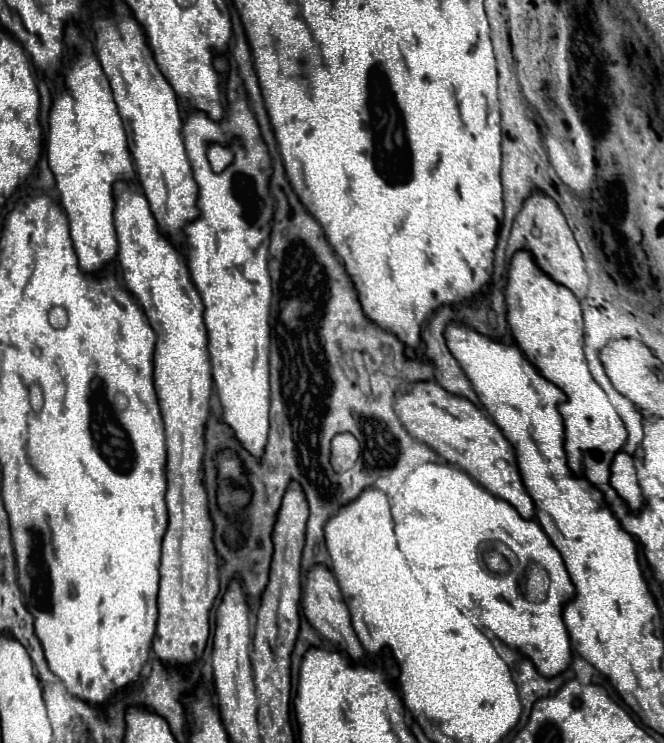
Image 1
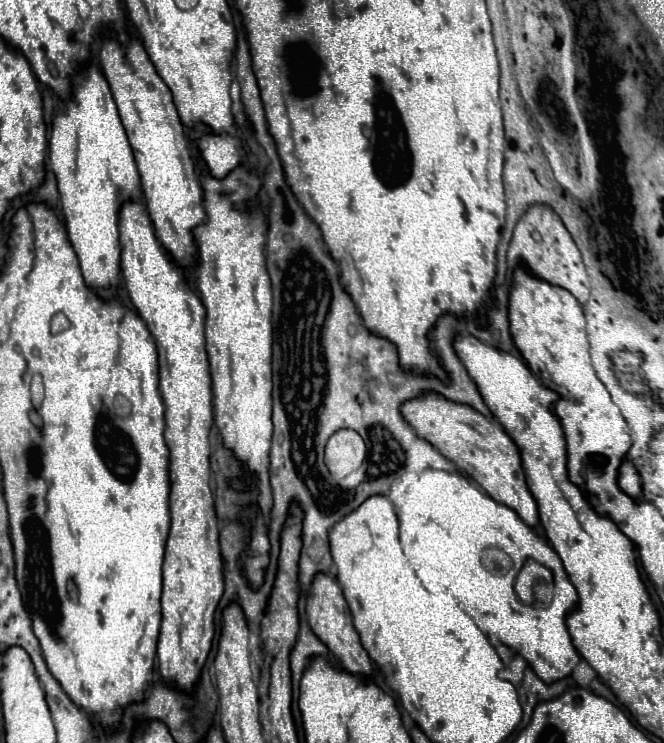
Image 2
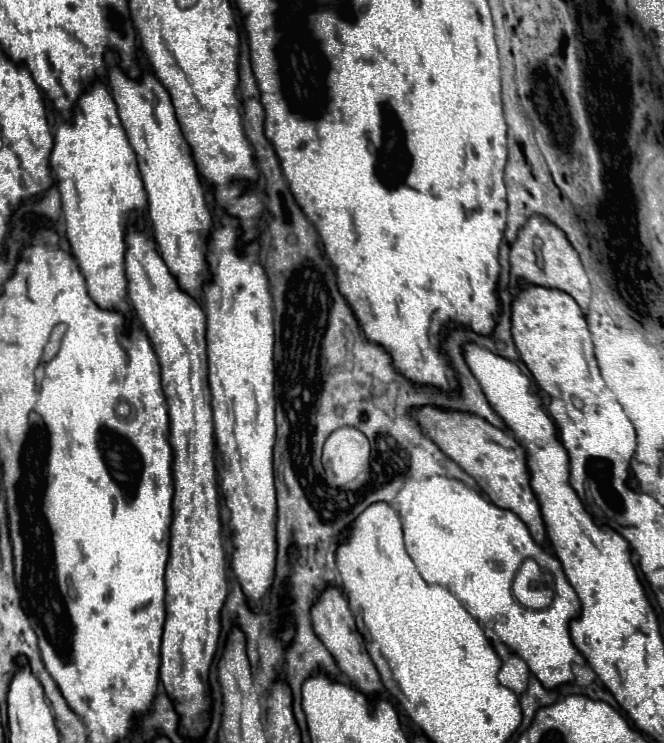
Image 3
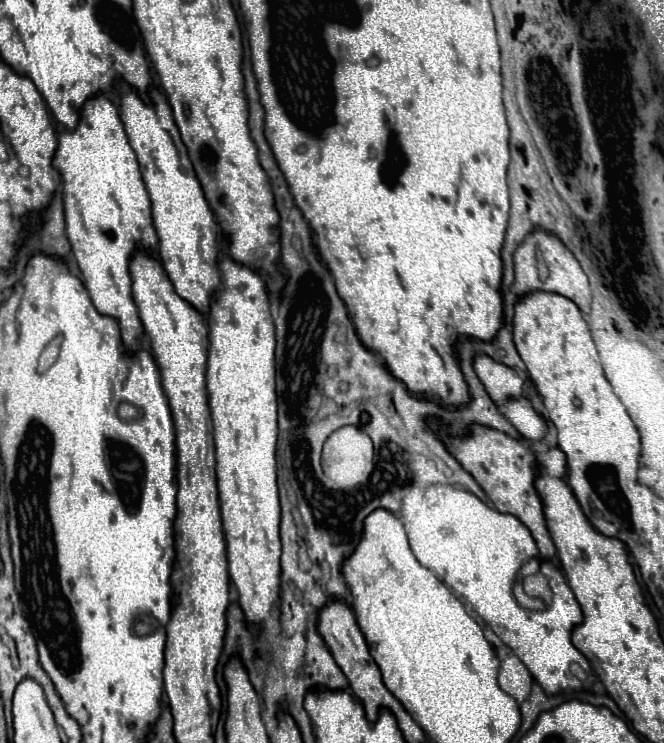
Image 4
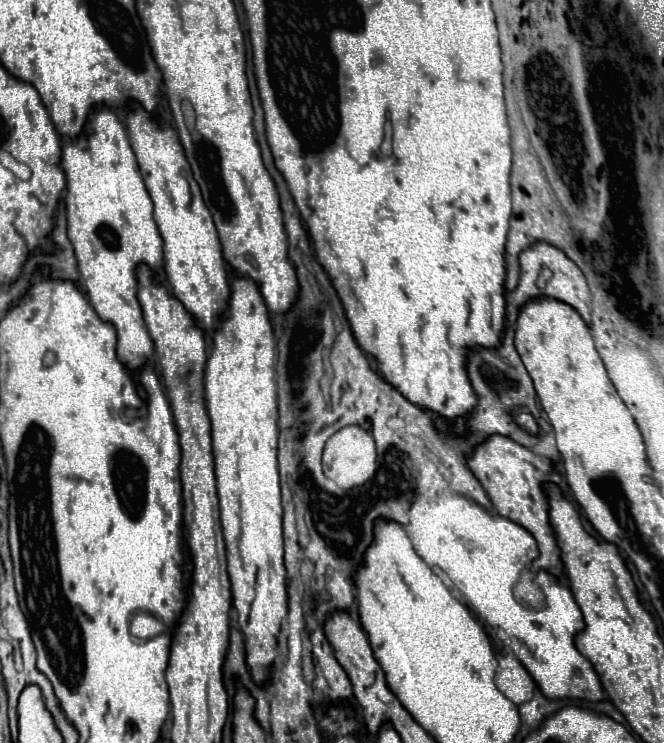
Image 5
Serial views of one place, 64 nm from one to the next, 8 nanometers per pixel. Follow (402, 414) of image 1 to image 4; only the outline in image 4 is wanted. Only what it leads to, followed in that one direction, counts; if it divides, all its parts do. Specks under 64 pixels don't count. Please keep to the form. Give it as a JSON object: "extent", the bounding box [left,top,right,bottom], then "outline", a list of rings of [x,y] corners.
{"extent":[446,426,556,576],"outline":[[[472,426],[472,434],[468,438],[458,438],[458,440],[446,438],[446,444],[450,446],[450,452],[462,464],[462,468],[466,472],[470,472],[474,476],[474,480],[482,486],[482,490],[486,492],[488,500],[496,506],[496,510],[516,516],[532,532],[532,536],[536,538],[538,548],[542,548],[542,552],[538,558],[530,560],[520,570],[520,574],[522,576],[536,574],[540,568],[540,562],[552,560],[556,556],[556,550],[550,546],[552,538],[542,538],[542,536],[550,536],[550,534],[548,534],[546,520],[544,520],[542,500],[534,488],[534,480],[538,476],[538,464],[536,464],[534,452],[528,446],[524,446],[520,440],[514,440],[514,438],[506,436],[504,432],[490,430],[484,426]]]}

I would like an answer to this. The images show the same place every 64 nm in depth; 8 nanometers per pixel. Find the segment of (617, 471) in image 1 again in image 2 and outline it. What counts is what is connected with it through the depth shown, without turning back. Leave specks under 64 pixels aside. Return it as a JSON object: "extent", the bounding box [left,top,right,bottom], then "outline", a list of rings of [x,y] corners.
{"extent":[618,460,642,498],"outline":[[[628,460],[622,462],[620,476],[618,476],[618,484],[632,498],[640,498],[640,494],[642,494],[642,490],[640,490],[640,476],[638,476],[636,468],[632,466],[632,462],[628,462]]]}

